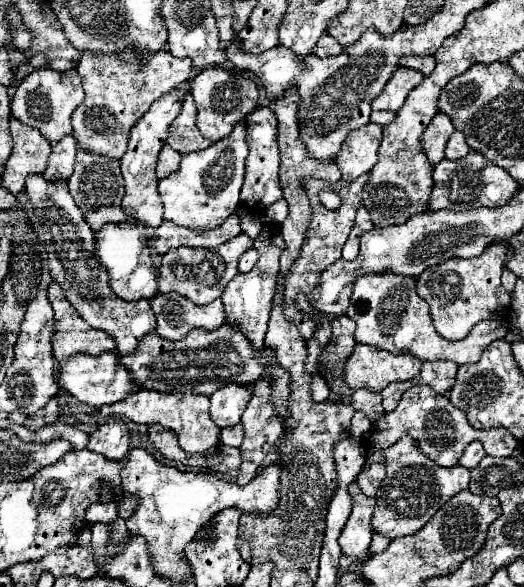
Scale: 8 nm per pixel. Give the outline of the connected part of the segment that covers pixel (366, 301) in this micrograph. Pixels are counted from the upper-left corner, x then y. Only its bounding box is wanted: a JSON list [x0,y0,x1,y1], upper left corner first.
[346,275,508,365]

